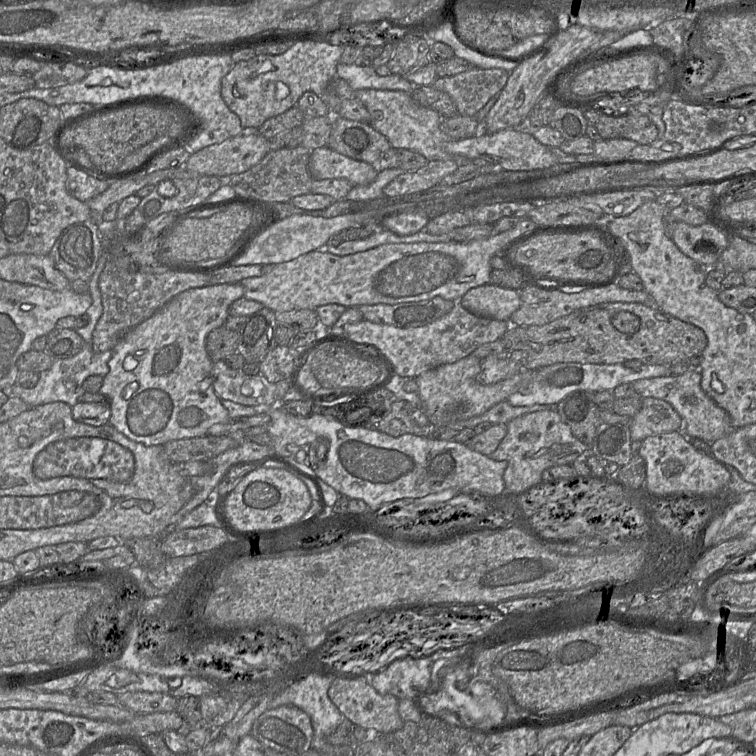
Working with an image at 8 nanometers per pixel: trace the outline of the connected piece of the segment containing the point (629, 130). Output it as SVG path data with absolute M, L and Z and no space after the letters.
M601 113L595 127L602 139L625 138L638 144L650 144L658 139L658 129L647 115L614 117Z

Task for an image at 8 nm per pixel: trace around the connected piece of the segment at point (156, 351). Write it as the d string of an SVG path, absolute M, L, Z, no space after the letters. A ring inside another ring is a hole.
M241 283L191 288L131 329L112 349L109 373L99 391L110 407L109 424L132 441L145 446L163 446L173 440L206 436L211 426L228 422L229 413L213 388L213 361L206 351L206 338L212 330L225 325L231 304L243 296Z

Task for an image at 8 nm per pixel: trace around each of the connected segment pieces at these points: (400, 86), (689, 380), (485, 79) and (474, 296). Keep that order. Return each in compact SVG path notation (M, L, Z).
M339 62L336 68L336 76L345 80L353 91L361 89L399 90L412 93L414 85L405 77L390 74L379 76L373 67L361 67L356 64L344 64Z
M696 368L681 375L640 379L631 384L641 398L653 397L669 403L682 417L682 431L688 439L698 438L712 444L734 430L727 412L702 390L701 374L697 372Z
M474 67L465 72L438 77L434 88L448 93L463 116L475 116L505 86L509 72L502 68Z
M487 283L468 290L458 303L478 316L509 321L521 300L519 291Z

